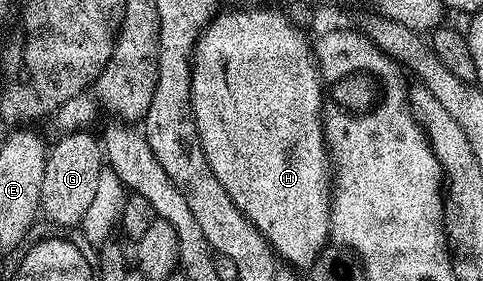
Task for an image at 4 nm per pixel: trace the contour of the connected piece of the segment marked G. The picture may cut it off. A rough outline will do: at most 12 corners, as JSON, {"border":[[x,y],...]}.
{"border":[[91,130],[47,152],[40,210],[79,228],[105,170]]}

